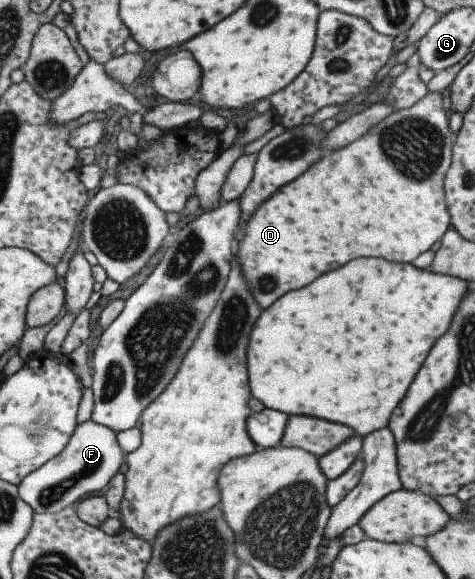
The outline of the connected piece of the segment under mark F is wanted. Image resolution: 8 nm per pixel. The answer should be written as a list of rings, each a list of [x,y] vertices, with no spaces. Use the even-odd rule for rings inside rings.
[[[91,418],[78,425],[61,455],[23,479],[18,485],[20,495],[34,508],[35,513],[57,514],[89,495],[102,494],[108,484],[125,470],[126,455],[119,444],[118,433]]]

